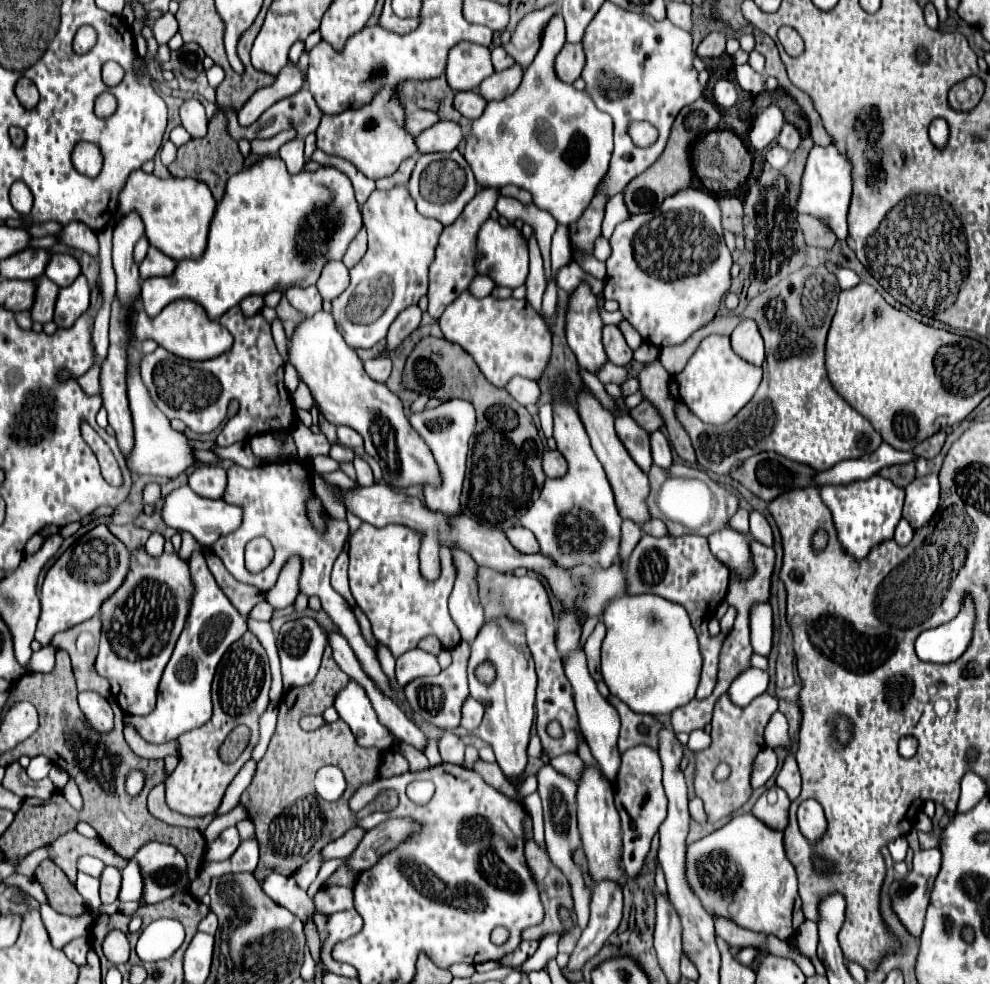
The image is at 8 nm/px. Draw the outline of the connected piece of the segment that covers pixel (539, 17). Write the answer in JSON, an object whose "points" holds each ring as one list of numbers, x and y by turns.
{"points":[[556,5,544,7,540,11,532,11,528,13,516,27,516,31,512,33,508,43,502,43,502,49,512,55,512,59,520,65,520,67,528,67,532,63,532,59,536,57,538,49,540,49,540,41,542,41,542,31,546,27,546,23,550,21,550,17,558,11]]}

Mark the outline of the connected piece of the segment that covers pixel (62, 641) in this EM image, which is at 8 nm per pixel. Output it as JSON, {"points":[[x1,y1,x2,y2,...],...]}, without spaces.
{"points":[[98,615,76,625,74,629,56,633,56,637,52,639,54,647,66,649,70,653,78,691,94,691,94,685,108,685,108,681,102,679,94,671,98,641,100,641,100,617]]}

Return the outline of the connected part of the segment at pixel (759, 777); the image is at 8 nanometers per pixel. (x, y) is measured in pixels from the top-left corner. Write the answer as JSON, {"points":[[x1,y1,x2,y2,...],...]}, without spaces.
{"points":[[764,747,758,755,756,755,756,761,754,761,754,767,752,767,752,789,758,789,762,787,776,771,776,755,772,749]]}

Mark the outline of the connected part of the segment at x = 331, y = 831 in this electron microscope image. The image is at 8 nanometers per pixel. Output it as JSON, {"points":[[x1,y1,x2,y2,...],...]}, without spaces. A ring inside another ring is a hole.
{"points":[[326,647,316,679,304,687,290,689,280,701,276,733,266,755,256,765,252,783,240,797,240,803,250,811,250,819,256,825,256,839,260,843,260,863,254,871,258,881,272,871,292,875,310,859,310,855,318,853,324,845,352,829,354,817,350,813,348,799,362,783,370,783,378,777,382,753,378,749,364,749,356,745,356,739,346,723,328,723,316,731,302,731,298,725,300,717,312,713,320,715,326,707,330,707,334,693,338,693,346,683,348,675,332,659,332,649],[324,765,340,767,346,777,346,791,334,803,324,801,314,791,314,773]]}

